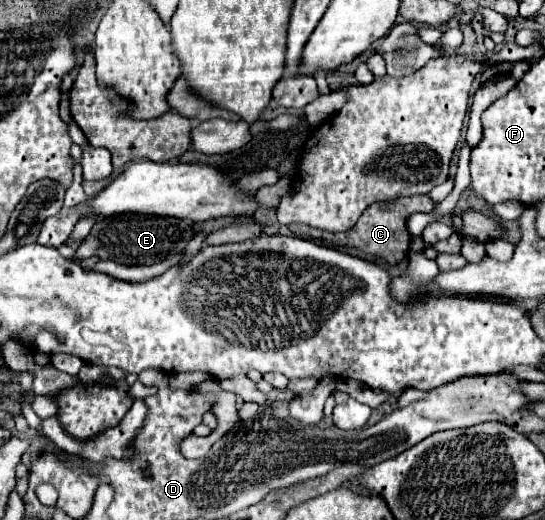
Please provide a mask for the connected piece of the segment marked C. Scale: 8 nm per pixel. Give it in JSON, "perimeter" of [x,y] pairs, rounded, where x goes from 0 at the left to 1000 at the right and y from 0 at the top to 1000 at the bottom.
{"perimeter":[[[765,375],[765,379],[739,379],[739,383],[725,383],[721,387],[725,394],[717,402],[706,402],[699,398],[699,390],[684,390],[677,402],[670,402],[670,410],[659,417],[655,433],[648,433],[648,440],[633,444],[633,448],[604,448],[604,444],[585,444],[578,437],[567,437],[567,433],[530,433],[530,440],[538,444],[538,452],[545,456],[556,456],[556,460],[589,460],[596,467],[618,467],[618,475],[633,475],[633,479],[655,479],[662,487],[673,487],[673,490],[684,490],[684,494],[699,494],[706,498],[714,510],[728,510],[743,498],[747,490],[747,479],[750,479],[750,448],[747,448],[747,437],[743,437],[743,425],[754,410],[765,410],[765,406],[791,406],[794,402],[794,390],[783,375]]]}

